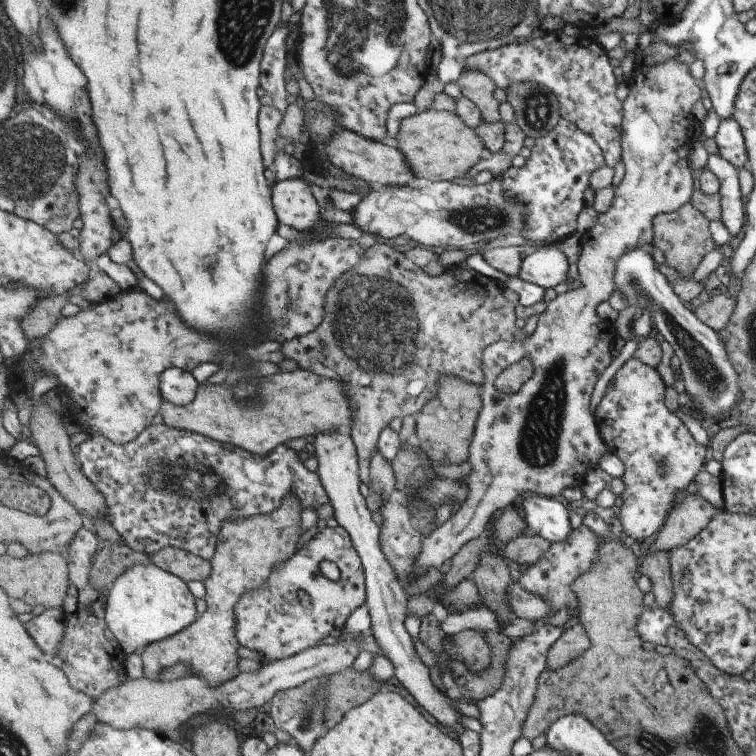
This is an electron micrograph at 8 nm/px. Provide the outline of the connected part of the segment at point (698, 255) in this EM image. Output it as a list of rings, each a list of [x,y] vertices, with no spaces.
[[[691,202],[684,204],[676,212],[656,215],[654,234],[652,245],[663,252],[667,271],[676,270],[678,276],[687,279],[692,278],[704,256],[717,246],[711,236],[709,218],[706,218]]]

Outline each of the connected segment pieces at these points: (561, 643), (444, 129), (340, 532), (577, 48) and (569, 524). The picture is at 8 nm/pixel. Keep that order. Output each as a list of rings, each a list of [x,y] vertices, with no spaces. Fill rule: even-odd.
[[[579,622],[569,624],[564,636],[551,648],[549,669],[556,672],[566,668],[568,663],[582,658],[590,650],[590,646],[592,642],[590,642],[588,630]]]
[[[429,109],[404,120],[397,141],[420,180],[453,182],[457,178],[466,178],[466,173],[489,155],[484,140],[475,129],[456,111]]]
[[[329,526],[319,532],[308,544],[300,549],[286,564],[272,570],[272,578],[268,584],[246,592],[244,598],[236,606],[236,628],[242,646],[256,650],[260,654],[258,661],[276,662],[285,658],[298,656],[304,650],[324,646],[324,638],[330,636],[334,628],[342,630],[352,616],[352,612],[367,604],[369,592],[367,589],[367,569],[362,564],[362,558],[356,550],[355,540],[350,531],[342,526],[330,528]],[[330,560],[335,562],[341,571],[338,581],[331,581],[324,577],[320,571],[320,562]]]
[[[552,31],[544,35],[535,34],[526,42],[514,42],[498,50],[480,52],[468,60],[467,70],[482,70],[505,90],[514,82],[546,84],[561,100],[563,118],[590,133],[606,152],[608,165],[614,167],[621,157],[623,102],[616,97],[618,86],[610,57],[609,52],[588,34],[570,36]]]
[[[526,497],[520,508],[530,528],[554,542],[568,542],[574,536],[576,516],[558,498]]]

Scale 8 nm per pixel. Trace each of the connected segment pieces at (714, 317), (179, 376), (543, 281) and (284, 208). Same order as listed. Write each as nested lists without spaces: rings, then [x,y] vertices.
[[[729,292],[713,294],[707,302],[698,306],[695,315],[714,332],[723,330],[728,326],[730,316],[736,308],[736,297]]]
[[[170,367],[163,374],[161,386],[165,400],[178,406],[188,406],[199,395],[201,384],[192,372],[180,367]]]
[[[558,248],[529,250],[519,277],[542,288],[556,288],[570,280],[570,259]]]
[[[302,177],[280,181],[273,187],[276,212],[283,224],[310,232],[322,222],[320,202]]]

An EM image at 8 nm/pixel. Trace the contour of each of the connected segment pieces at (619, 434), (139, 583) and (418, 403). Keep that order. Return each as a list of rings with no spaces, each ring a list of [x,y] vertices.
[[[631,357],[618,369],[611,380],[612,388],[607,390],[595,411],[603,437],[608,443],[611,454],[616,454],[624,464],[622,481],[625,490],[616,507],[617,516],[625,533],[634,538],[638,545],[653,539],[664,526],[664,521],[676,506],[677,492],[683,492],[702,472],[704,462],[709,458],[709,448],[694,440],[688,428],[678,416],[674,416],[668,406],[664,406],[664,382],[651,366]]]
[[[155,562],[132,566],[108,590],[107,597],[108,624],[111,624],[118,646],[126,653],[140,653],[142,648],[170,638],[192,626],[200,616],[197,596],[189,583]]]
[[[381,239],[376,245],[366,249],[365,256],[357,269],[346,272],[344,277],[340,278],[339,282],[336,282],[336,286],[328,294],[326,300],[326,320],[314,332],[290,340],[284,346],[284,354],[294,358],[294,360],[298,360],[300,362],[300,369],[309,370],[314,372],[314,374],[318,374],[318,376],[338,380],[338,382],[344,384],[344,390],[346,390],[346,394],[348,394],[348,398],[352,402],[352,408],[354,408],[354,425],[351,432],[359,452],[361,477],[371,490],[374,488],[371,472],[372,458],[374,458],[376,450],[379,450],[384,430],[386,430],[394,418],[402,419],[404,416],[419,412],[426,407],[432,399],[438,396],[438,384],[440,384],[442,376],[460,376],[460,378],[464,378],[468,382],[474,382],[474,384],[483,386],[486,374],[484,369],[484,352],[486,352],[486,348],[503,340],[508,340],[511,343],[520,343],[526,342],[526,340],[531,338],[531,335],[524,328],[520,328],[518,304],[512,302],[512,296],[508,296],[508,284],[504,284],[504,280],[496,280],[492,279],[492,276],[481,275],[480,272],[462,264],[448,268],[441,276],[430,276],[418,264],[406,258],[404,252],[400,251],[404,251],[404,248],[401,249],[395,242],[390,242],[388,239]]]

